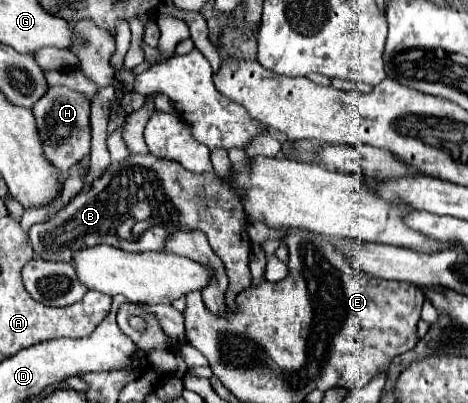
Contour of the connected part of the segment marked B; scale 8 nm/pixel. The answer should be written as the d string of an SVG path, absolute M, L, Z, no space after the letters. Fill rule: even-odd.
M133 153L121 163L111 163L99 179L93 179L87 189L77 193L47 221L35 223L29 239L37 257L71 263L75 251L103 243L131 253L159 251L171 231L187 227L199 227L207 235L211 249L221 257L229 277L227 305L235 309L235 297L253 283L249 268L251 241L239 197L213 171L195 175L179 163L153 153ZM151 203L155 203L155 209Z

